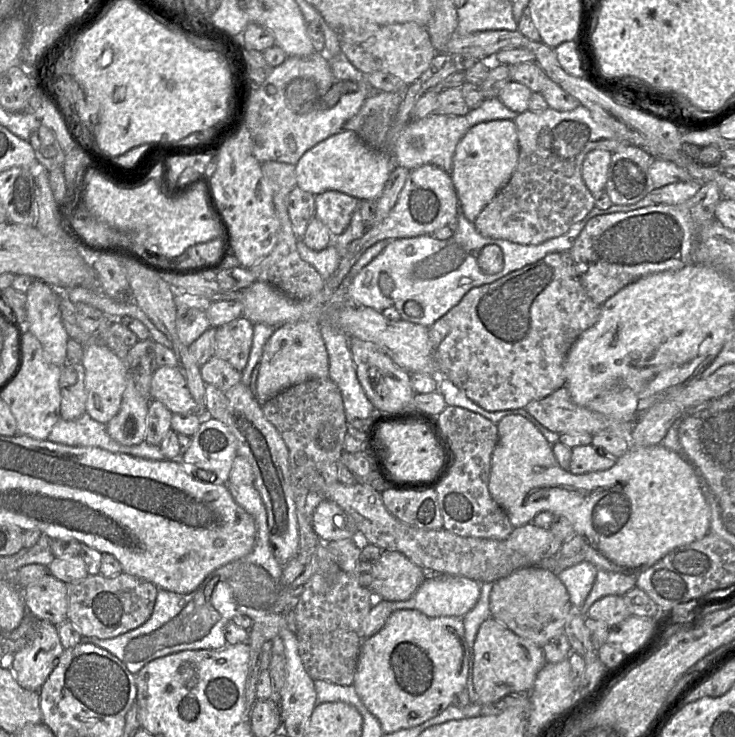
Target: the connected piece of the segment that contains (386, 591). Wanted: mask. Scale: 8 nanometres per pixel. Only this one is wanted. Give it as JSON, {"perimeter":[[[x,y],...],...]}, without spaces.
{"perimeter":[[[382,550],[380,558],[373,564],[374,579],[369,586],[376,598],[387,601],[405,601],[411,598],[427,577],[427,572],[404,554]]]}

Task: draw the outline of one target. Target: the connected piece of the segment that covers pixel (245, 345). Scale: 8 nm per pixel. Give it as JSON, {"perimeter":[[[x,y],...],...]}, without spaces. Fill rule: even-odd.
{"perimeter":[[[244,316],[217,327],[215,356],[241,372],[248,362],[253,332],[254,324]]]}

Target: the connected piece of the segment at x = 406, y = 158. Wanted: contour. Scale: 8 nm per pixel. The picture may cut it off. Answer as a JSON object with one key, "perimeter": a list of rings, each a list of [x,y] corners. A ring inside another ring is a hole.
{"perimeter":[[[486,98],[482,104],[464,116],[433,114],[421,119],[412,119],[399,134],[394,150],[389,154],[395,165],[413,170],[424,164],[433,164],[449,175],[453,168],[453,156],[459,141],[473,126],[492,120],[513,120],[518,114],[506,107],[498,98]]]}

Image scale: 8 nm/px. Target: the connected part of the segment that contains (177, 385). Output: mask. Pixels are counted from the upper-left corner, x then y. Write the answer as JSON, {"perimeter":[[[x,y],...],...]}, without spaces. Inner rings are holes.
{"perimeter":[[[159,366],[154,371],[150,395],[163,403],[172,413],[199,413],[186,379],[178,366]]]}

